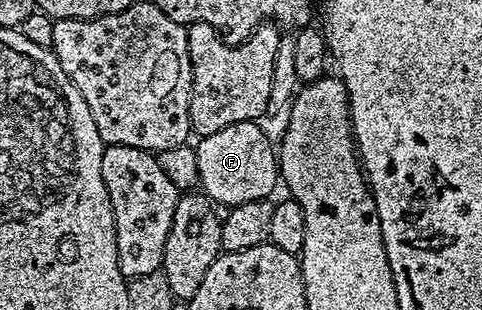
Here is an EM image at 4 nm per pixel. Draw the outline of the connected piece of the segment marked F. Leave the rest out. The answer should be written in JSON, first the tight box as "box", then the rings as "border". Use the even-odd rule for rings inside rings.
{"box":[196,121,279,206],"border":[[[257,121],[231,123],[231,127],[223,127],[223,131],[215,131],[215,135],[196,142],[200,188],[218,206],[264,201],[274,196],[277,185],[279,189],[279,157],[274,142],[273,145],[269,142],[268,135],[259,126]]]}

